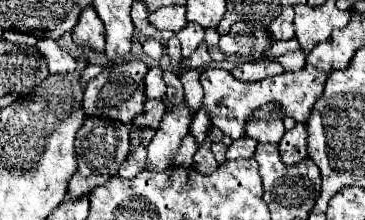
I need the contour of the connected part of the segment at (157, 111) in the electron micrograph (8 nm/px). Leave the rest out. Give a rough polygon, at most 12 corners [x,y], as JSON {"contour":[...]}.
{"contour":[[147,100],[145,114],[131,120],[131,146],[141,146],[143,128],[159,128],[161,100]]}

